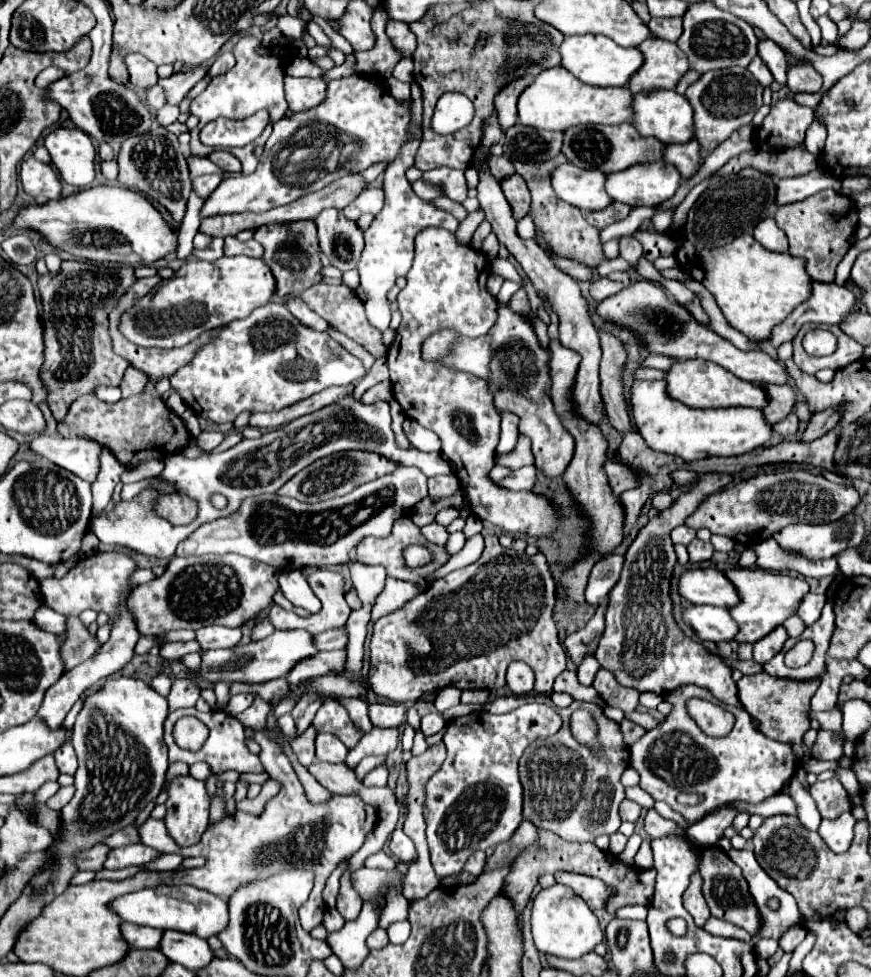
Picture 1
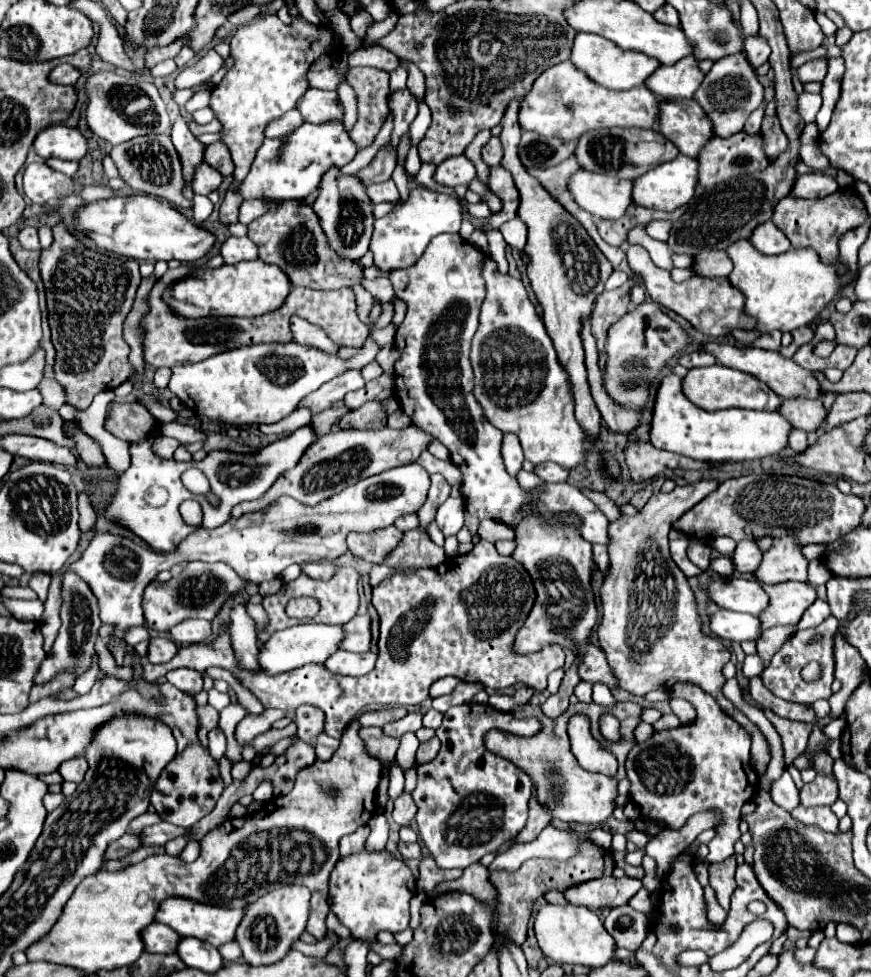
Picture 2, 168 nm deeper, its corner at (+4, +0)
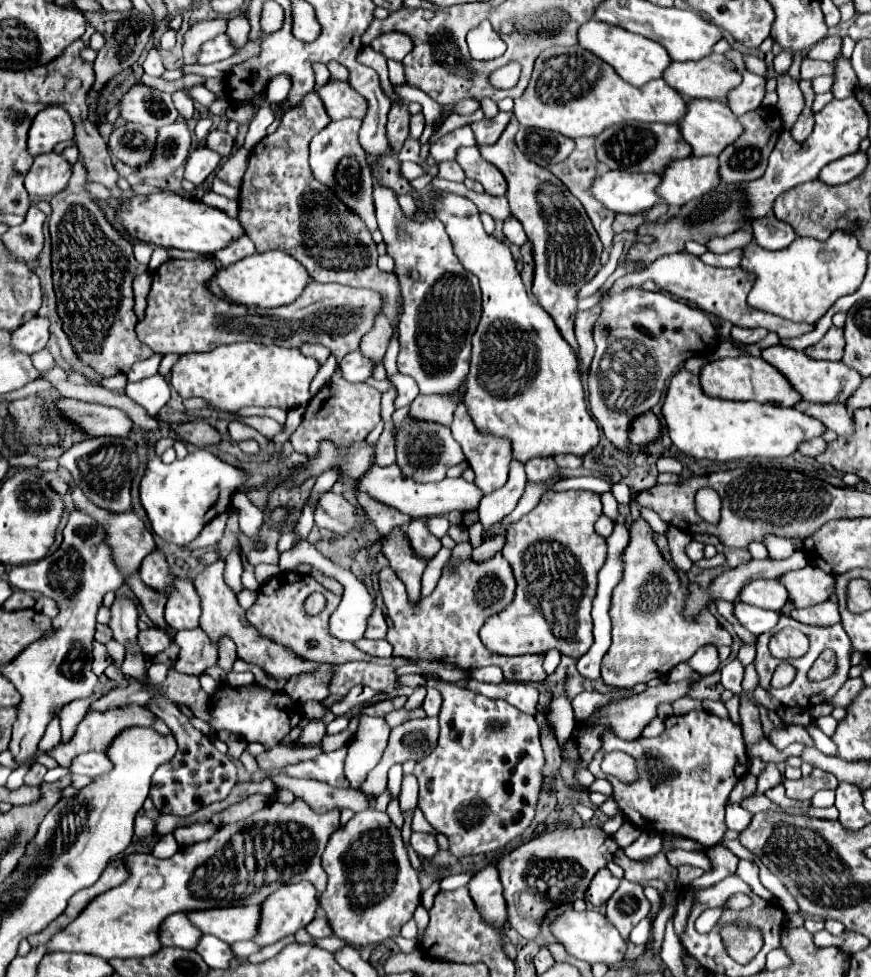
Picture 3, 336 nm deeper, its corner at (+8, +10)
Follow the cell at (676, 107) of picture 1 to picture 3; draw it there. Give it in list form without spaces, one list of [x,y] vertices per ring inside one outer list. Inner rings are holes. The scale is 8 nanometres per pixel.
[[[706,98],[688,100],[686,114],[678,120],[676,126],[682,132],[682,138],[692,146],[692,156],[718,156],[724,150],[724,144],[732,144],[732,140],[736,140],[736,136],[742,132],[738,118],[724,102]]]

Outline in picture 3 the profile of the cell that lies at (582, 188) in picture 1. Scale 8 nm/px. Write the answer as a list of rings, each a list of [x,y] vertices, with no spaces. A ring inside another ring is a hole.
[[[608,170],[598,174],[592,182],[592,196],[612,212],[636,214],[648,210],[660,198],[656,196],[658,174],[630,174],[622,170]]]

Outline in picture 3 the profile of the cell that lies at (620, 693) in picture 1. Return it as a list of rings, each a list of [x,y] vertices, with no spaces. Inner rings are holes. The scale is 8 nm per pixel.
[[[590,490],[546,492],[532,512],[528,512],[518,522],[512,522],[508,526],[508,530],[506,530],[506,544],[502,548],[502,554],[512,564],[512,570],[514,570],[518,586],[516,586],[516,598],[514,598],[514,602],[504,612],[500,612],[500,616],[492,616],[492,620],[488,620],[488,624],[484,624],[484,628],[480,630],[480,638],[482,638],[482,642],[486,644],[488,650],[492,650],[496,654],[506,654],[506,656],[520,656],[520,654],[534,654],[534,652],[544,652],[544,650],[556,648],[556,650],[564,652],[566,656],[570,656],[574,660],[582,658],[590,650],[590,646],[592,646],[592,616],[590,616],[590,610],[592,610],[592,600],[596,596],[596,584],[598,584],[596,576],[598,576],[598,570],[606,562],[606,540],[600,538],[600,536],[596,536],[596,532],[594,532],[594,522],[600,516],[602,516],[602,502],[600,502],[600,494],[596,494],[596,492],[590,492]]]

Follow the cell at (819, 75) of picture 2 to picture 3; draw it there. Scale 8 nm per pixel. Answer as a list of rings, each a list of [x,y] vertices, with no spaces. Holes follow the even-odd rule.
[[[826,36],[824,40],[820,40],[820,44],[816,44],[812,50],[808,50],[806,56],[812,60],[834,62],[836,56],[840,54],[840,46],[842,46],[842,40],[838,36]]]

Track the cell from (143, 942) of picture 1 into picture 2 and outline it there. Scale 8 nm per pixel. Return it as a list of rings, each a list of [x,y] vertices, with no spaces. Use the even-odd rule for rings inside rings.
[[[150,924],[144,932],[142,932],[144,944],[146,944],[146,952],[156,952],[156,954],[174,954],[176,946],[180,942],[180,936],[166,924]]]

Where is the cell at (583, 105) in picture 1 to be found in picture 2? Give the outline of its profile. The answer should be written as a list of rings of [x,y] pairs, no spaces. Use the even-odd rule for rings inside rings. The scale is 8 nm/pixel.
[[[564,60],[536,78],[528,98],[520,104],[520,126],[522,130],[532,130],[540,136],[576,142],[580,134],[598,128],[656,128],[660,114],[658,106],[660,100],[646,86],[628,92],[608,90],[592,82],[582,70],[576,70],[570,60]]]

